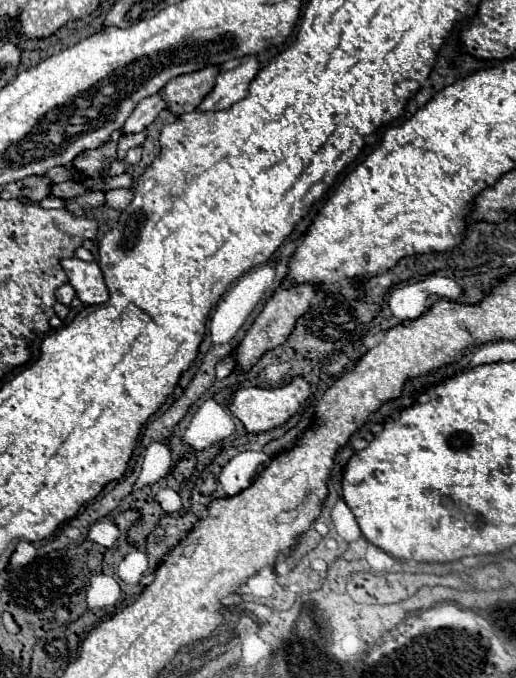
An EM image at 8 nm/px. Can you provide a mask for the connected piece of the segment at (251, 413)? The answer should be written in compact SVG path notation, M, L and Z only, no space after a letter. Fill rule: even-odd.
M292 377L288 383L276 387L240 387L230 395L228 409L242 421L246 433L258 435L262 431L270 431L286 423L298 411L300 403L308 399L308 395L310 395L310 385L302 377Z

